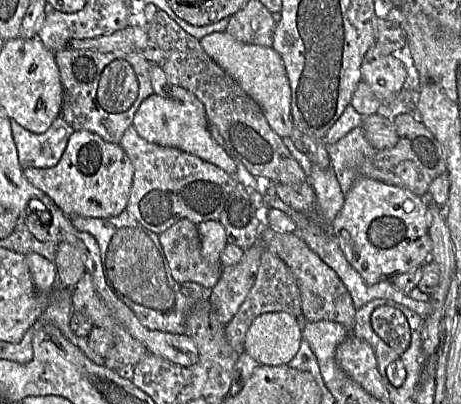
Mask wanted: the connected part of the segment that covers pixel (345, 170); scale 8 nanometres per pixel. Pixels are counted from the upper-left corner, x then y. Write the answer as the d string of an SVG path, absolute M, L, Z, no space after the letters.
M362 126L353 129L334 144L325 144L330 167L346 195L359 178L387 182L387 176L376 168L374 157L378 150L366 140Z

